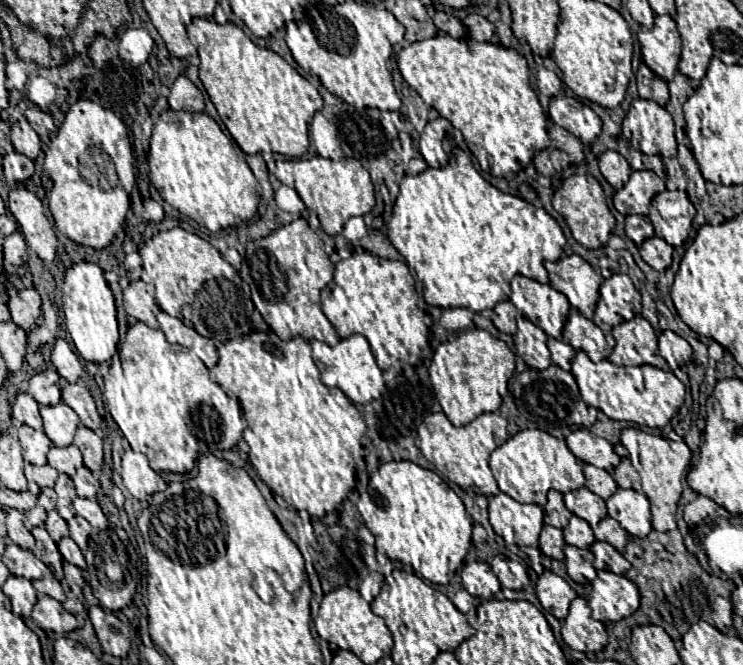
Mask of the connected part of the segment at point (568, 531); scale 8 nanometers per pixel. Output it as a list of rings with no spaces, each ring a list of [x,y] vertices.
[[[572,516],[568,526],[564,528],[564,540],[566,540],[566,544],[576,546],[576,548],[590,548],[590,544],[594,544],[596,538],[586,520]]]

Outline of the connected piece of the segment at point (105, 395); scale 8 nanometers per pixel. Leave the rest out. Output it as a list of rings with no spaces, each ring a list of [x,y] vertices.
[[[134,322],[128,328],[124,344],[111,358],[110,370],[104,374],[102,399],[132,450],[146,454],[156,472],[186,474],[192,470],[198,454],[230,450],[242,440],[242,432],[246,428],[238,400],[226,396],[226,392],[210,380],[210,372],[204,362],[190,348],[170,344],[162,330],[152,330],[142,322]]]

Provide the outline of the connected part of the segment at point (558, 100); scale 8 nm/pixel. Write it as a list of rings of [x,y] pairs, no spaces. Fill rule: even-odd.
[[[554,96],[550,100],[548,114],[558,126],[566,128],[570,134],[580,138],[584,146],[590,146],[602,130],[602,120],[578,98]]]

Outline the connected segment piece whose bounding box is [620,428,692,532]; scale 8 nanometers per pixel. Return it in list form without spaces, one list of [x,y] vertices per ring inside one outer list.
[[[626,428],[622,430],[620,438],[622,446],[628,450],[628,458],[632,460],[632,466],[640,474],[640,490],[648,496],[650,508],[652,508],[652,528],[658,532],[668,532],[676,528],[676,506],[682,494],[682,476],[686,474],[692,452],[684,442],[674,442],[662,436],[646,434],[638,428]]]

